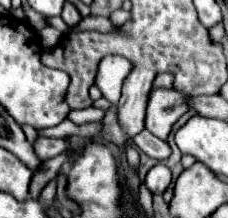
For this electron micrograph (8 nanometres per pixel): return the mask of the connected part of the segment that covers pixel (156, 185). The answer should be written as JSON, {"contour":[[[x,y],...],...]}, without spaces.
{"contour":[[[156,164],[148,174],[144,184],[152,194],[164,194],[166,188],[170,186],[170,170],[164,164]]]}

